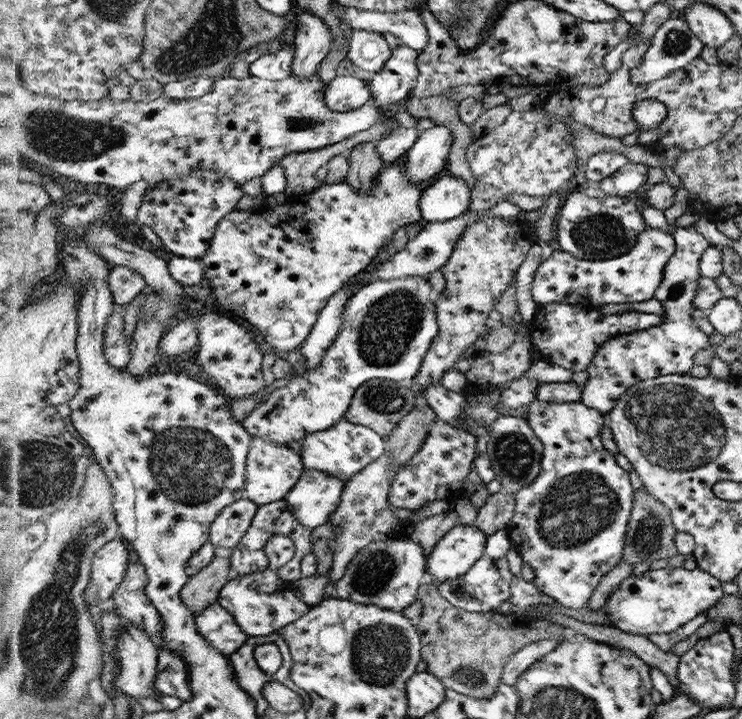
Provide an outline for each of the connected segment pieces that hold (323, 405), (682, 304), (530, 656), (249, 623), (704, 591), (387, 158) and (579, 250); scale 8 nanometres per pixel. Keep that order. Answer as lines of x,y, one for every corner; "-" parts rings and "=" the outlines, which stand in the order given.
416,276
388,281
376,280
360,287
345,304
341,329
329,349
326,349
321,365
317,369
308,369
305,373
299,372
290,383
268,394
268,399
264,403
258,403
242,424
253,435
289,446
292,440
303,440
306,435
328,430
339,421
345,420
356,389
369,380
400,382
416,377
420,372
422,359
439,331
434,304
430,302
430,292
430,282
=
690,227
673,228
676,251
665,268
664,281
656,292
656,298
663,304
663,321
655,327
638,332
619,334
603,342
592,357
588,368
588,380
582,390
580,401
602,413
610,413
617,406
621,394
639,381
650,380
664,375
682,375
692,370
692,358
700,348
713,348
708,336
690,317
692,300
700,287
700,262
702,253
711,246
696,229
=
546,639
524,647
524,649
514,654
513,657
510,658
510,661
505,664
501,683
515,687
522,672
525,672
529,666
541,660
546,654
558,648
558,646
560,646
558,640
=
275,534
275,536
271,536
271,540
266,546
266,554
269,559
268,569
254,574
234,575
229,584
222,589
219,603
232,612
242,629
250,637
270,636
309,613
310,606
300,600
296,596
296,592
292,592
292,586
288,584
288,581
282,579
277,573
279,568
293,557
294,553
294,542
283,534
=
668,566
662,569
649,569
644,574
630,575
622,580
618,588
608,596
603,612
608,615
612,626
621,632
634,635
668,634
680,626
692,621
700,613
706,613
708,609
716,605
725,594
724,584
720,579
714,578
704,570
696,568
687,570
685,567
674,568
=
396,127
387,132
384,137
375,143
375,149
385,164
401,161
408,150
416,143
420,134
417,127
=
597,185
572,192
557,214
556,238
561,250
576,258
591,261
621,257
637,244
637,238
649,228
635,198
604,194

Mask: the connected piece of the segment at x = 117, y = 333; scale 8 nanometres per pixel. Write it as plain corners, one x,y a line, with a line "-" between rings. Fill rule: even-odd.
126,305
119,306
119,309
109,320
105,340
105,353
110,364
119,369
126,369
133,359
132,338
128,339
126,336
125,308

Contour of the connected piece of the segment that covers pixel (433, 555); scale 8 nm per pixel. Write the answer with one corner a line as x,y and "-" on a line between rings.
456,525
436,543
427,560
427,572
438,582
468,573
484,556
488,536
474,525

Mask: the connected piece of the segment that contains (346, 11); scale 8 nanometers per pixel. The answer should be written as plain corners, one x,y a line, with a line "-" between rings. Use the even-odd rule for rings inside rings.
344,7
341,16
351,30
369,30
383,36
389,32
419,52
429,44
429,31
420,8
398,12
372,12

